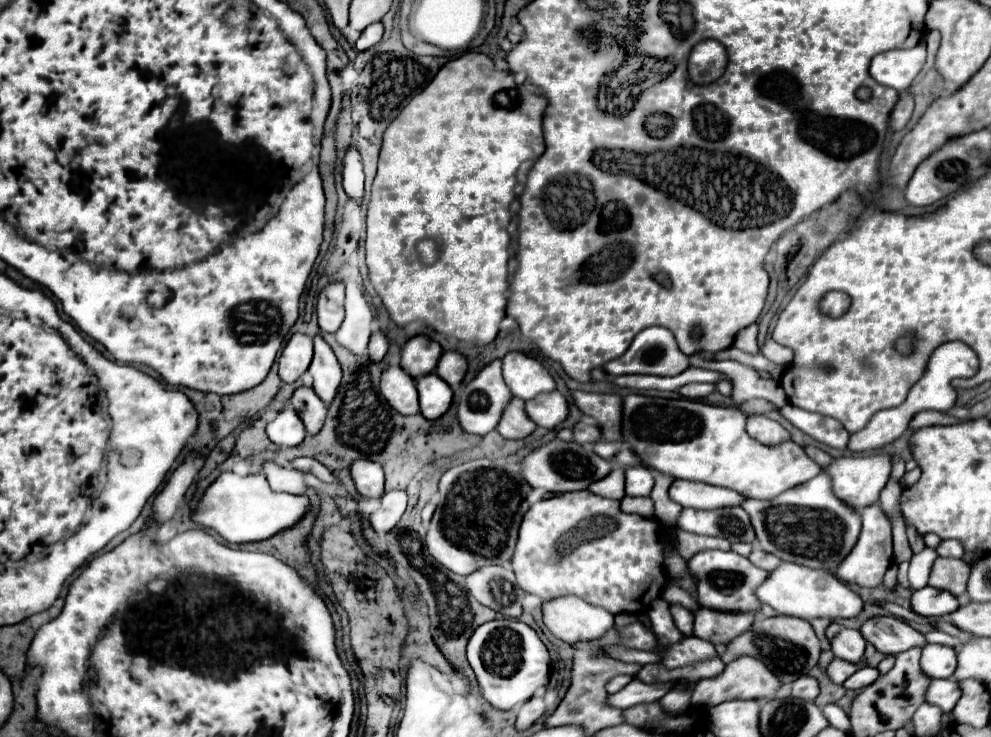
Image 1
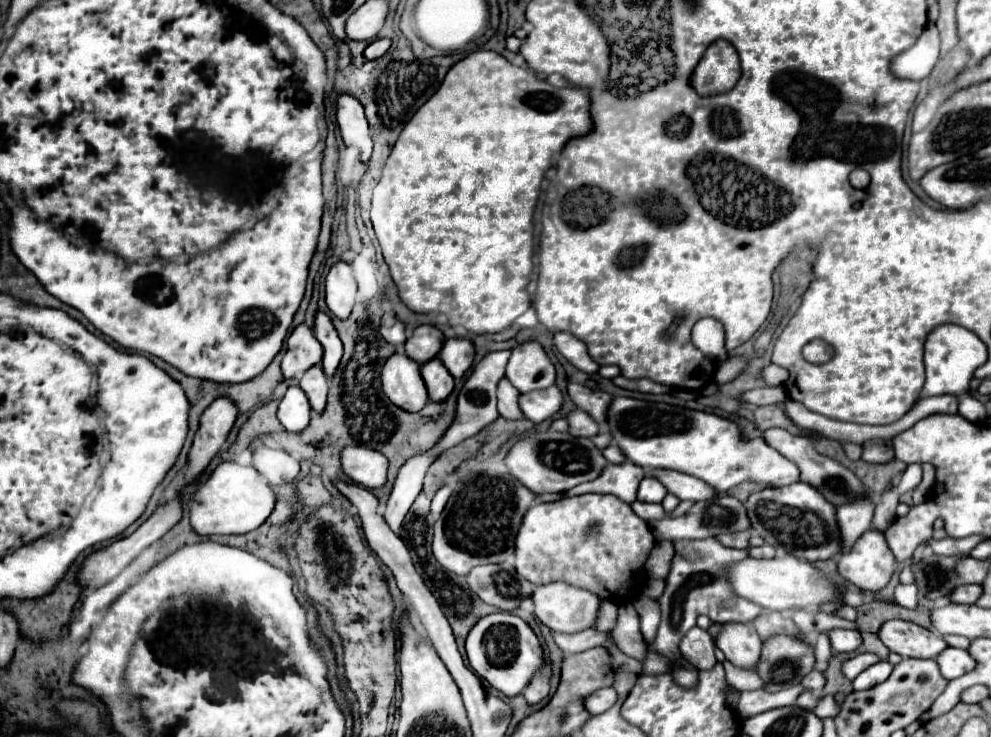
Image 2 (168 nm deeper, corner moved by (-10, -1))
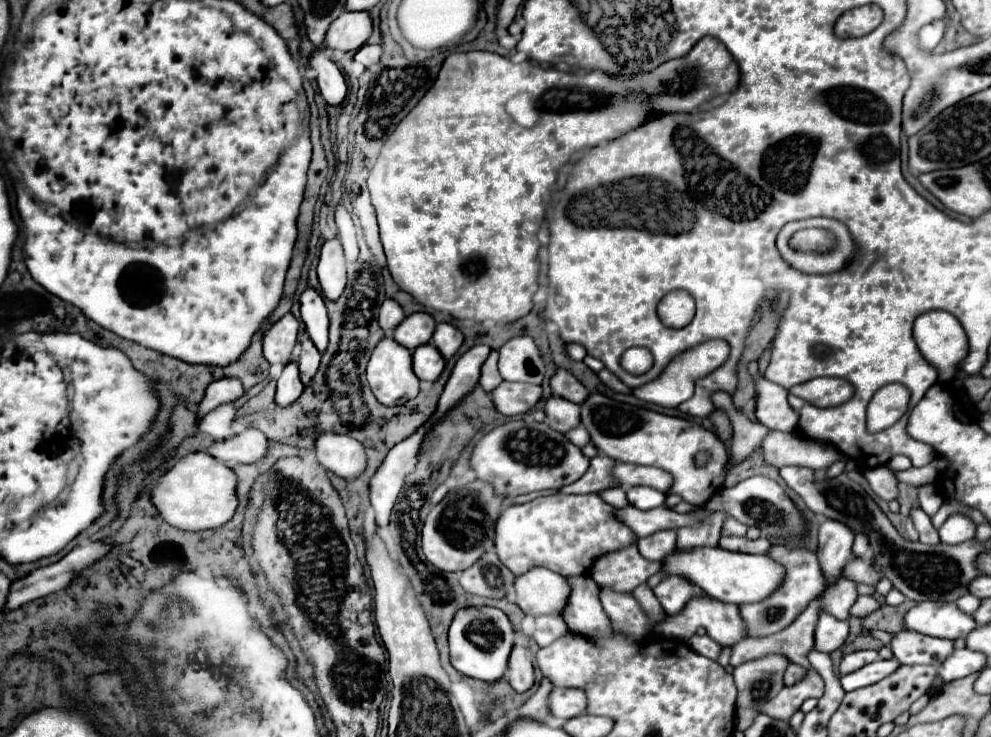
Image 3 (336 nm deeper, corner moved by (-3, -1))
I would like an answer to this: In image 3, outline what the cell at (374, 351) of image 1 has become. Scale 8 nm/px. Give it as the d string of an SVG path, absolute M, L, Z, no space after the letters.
M393 299L383 301L383 305L379 309L379 325L383 331L393 331L395 325L399 325L399 321L403 321L403 317L405 317L405 313L397 301L393 301Z

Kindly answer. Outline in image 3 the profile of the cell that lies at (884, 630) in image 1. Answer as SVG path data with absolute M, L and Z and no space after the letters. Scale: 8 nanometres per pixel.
M907 629L895 633L889 647L901 665L937 665L953 653L951 639L937 639Z

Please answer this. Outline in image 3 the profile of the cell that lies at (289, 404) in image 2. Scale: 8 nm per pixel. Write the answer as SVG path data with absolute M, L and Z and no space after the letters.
M289 361L277 379L277 405L289 405L291 401L297 401L297 397L303 393L303 383L299 379L299 367L297 361Z

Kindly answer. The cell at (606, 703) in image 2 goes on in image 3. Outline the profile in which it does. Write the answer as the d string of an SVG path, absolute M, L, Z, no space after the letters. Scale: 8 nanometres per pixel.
M553 689L549 693L549 713L559 719L571 719L585 713L587 697L581 689Z

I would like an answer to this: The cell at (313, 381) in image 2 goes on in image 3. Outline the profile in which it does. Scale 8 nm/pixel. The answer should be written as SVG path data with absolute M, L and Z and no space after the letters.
M303 339L301 341L301 359L299 359L299 371L301 371L301 381L307 385L311 381L311 377L317 373L321 363L321 353L319 349L313 345L311 339Z

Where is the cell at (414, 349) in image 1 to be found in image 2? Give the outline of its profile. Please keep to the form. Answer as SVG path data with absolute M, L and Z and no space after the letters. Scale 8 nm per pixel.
M420 325L414 329L412 337L404 343L404 351L412 361L424 365L440 353L444 341L446 339L440 329L436 329L432 325Z

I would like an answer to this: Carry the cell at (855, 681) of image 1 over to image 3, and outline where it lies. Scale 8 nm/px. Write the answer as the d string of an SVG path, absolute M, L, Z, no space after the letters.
M879 659L875 663L869 663L867 667L861 667L849 675L841 675L841 687L845 691L855 691L859 687L867 687L873 685L885 677L889 677L891 673L895 673L901 667L901 663L897 659Z

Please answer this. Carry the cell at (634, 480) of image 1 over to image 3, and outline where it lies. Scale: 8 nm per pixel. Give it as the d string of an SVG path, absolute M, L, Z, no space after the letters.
M631 487L627 489L627 499L629 505L637 509L655 509L665 503L665 495L657 489L647 489L647 487Z

